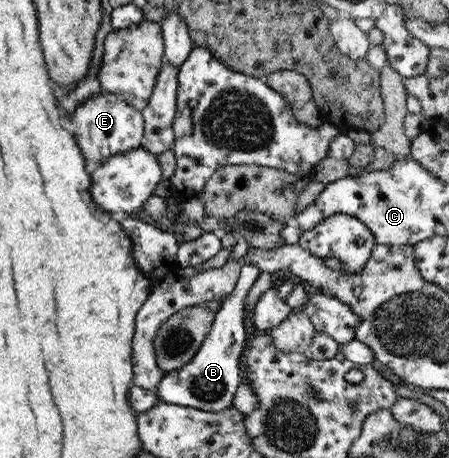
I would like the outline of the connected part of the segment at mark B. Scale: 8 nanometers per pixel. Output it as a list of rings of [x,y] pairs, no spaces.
[[[253,264],[244,265],[240,269],[238,280],[232,284],[230,293],[221,301],[200,349],[197,349],[186,365],[165,372],[164,377],[157,383],[155,395],[159,402],[188,406],[207,412],[217,412],[231,405],[240,381],[239,356],[244,349],[246,334],[246,328],[243,327],[245,310],[243,298],[247,290],[253,286],[259,273],[260,271]]]

